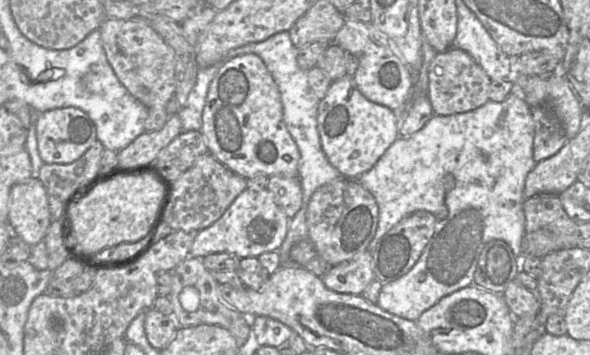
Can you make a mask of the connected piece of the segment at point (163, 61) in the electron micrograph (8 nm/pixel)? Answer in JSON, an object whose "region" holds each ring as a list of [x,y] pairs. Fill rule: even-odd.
{"region":[[[106,18],[100,35],[107,60],[115,75],[129,93],[148,109],[146,132],[158,131],[168,121],[168,102],[174,97],[175,56],[172,48],[150,26],[143,22]]]}

